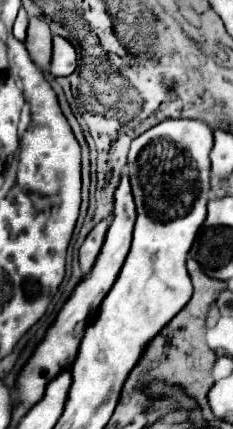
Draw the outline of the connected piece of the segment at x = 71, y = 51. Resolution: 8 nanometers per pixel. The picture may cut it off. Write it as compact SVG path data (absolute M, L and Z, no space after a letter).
M61 36L53 38L53 58L49 64L49 72L53 76L69 76L77 66L75 48Z

